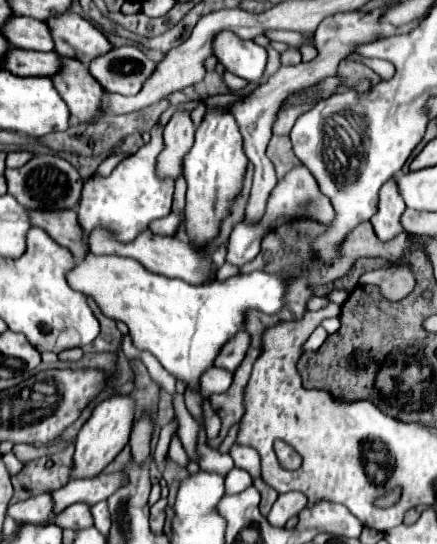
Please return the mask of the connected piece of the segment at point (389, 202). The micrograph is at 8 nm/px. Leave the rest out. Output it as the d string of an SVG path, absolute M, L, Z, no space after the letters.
M392 178L392 182L386 182L386 186L382 186L380 190L380 204L378 204L378 212L376 216L370 220L374 226L376 236L382 242L388 242L390 238L396 238L398 234L404 232L400 218L402 212L406 210L406 204L402 200L402 196L398 194L396 182Z

